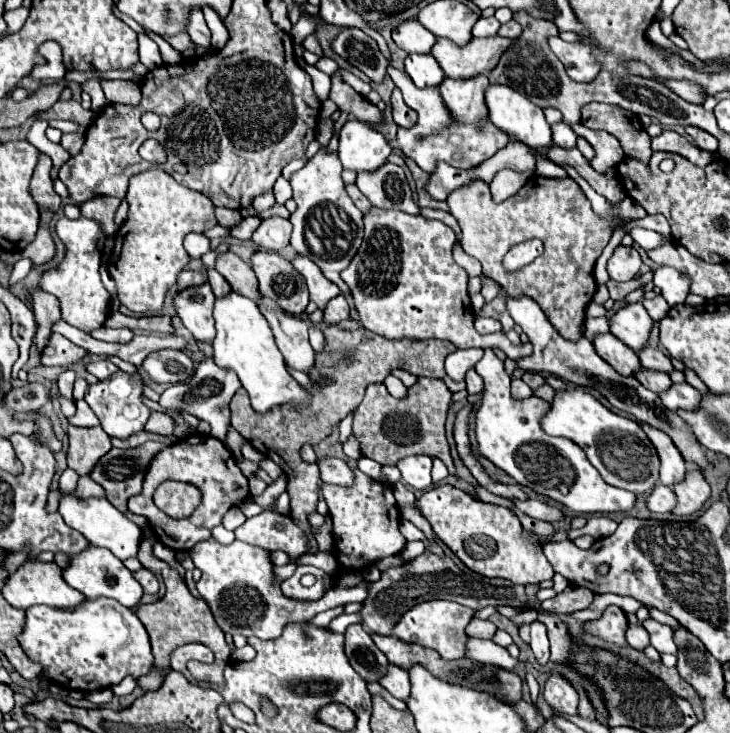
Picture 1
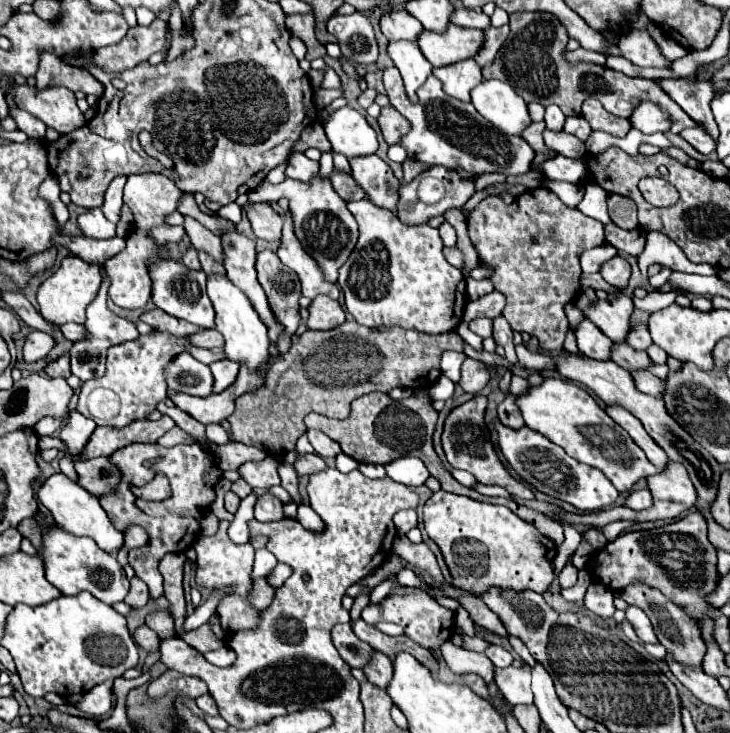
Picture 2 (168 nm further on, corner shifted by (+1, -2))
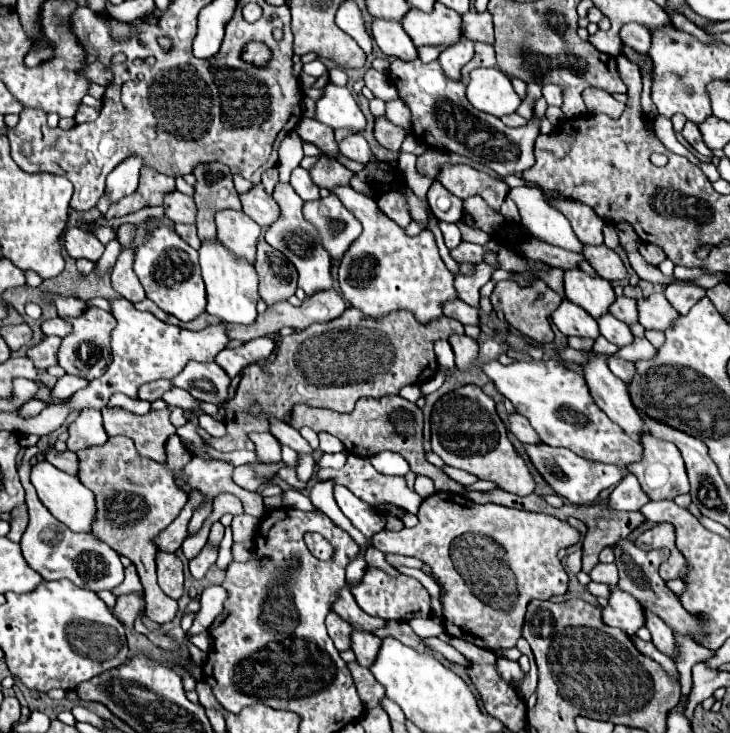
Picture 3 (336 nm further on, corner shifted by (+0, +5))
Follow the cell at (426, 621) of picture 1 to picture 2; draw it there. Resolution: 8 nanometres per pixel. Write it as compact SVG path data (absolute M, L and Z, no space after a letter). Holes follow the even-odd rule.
M416 593L416 595L392 595L386 597L382 603L378 605L368 605L362 611L362 619L370 625L380 623L380 621L388 621L388 623L396 623L404 629L404 635L410 637L412 641L416 641L418 645L422 645L424 649L432 651L436 657L440 655L440 647L442 643L446 643L452 633L454 633L454 611L442 607L434 597L430 597L428 593Z

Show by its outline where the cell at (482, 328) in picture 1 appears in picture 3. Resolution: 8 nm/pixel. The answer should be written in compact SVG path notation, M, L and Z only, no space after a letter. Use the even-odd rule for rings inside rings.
M447 300L441 308L445 316L455 318L461 324L479 324L479 310L461 300Z

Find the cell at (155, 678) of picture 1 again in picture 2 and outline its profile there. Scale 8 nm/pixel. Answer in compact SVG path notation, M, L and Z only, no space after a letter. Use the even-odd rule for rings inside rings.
M140 625L136 631L134 631L134 641L140 649L144 649L146 653L154 653L160 649L160 637L148 627L148 625Z

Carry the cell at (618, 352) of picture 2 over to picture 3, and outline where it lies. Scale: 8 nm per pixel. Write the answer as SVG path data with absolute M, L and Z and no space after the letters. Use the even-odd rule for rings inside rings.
M603 314L601 318L597 318L599 324L599 332L613 344L617 346L627 346L633 342L633 334L629 330L629 326L617 318L613 318L613 314Z

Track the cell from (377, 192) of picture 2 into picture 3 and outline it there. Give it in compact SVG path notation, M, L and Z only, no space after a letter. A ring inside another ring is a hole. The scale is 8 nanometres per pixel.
M349 134L347 138L343 138L339 142L339 148L349 160L355 160L355 162L361 162L361 164L369 164L371 148L369 148L367 140L361 134Z

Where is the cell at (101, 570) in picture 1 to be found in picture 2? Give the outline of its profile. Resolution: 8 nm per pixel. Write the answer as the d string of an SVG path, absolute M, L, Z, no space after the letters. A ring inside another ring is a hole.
M50 529L48 533L42 535L42 543L44 543L42 559L46 565L46 579L64 595L78 595L80 591L90 591L94 597L98 597L108 605L120 603L128 595L130 581L126 579L122 565L116 561L114 555L102 551L96 545L96 541L88 537L76 537L62 529Z

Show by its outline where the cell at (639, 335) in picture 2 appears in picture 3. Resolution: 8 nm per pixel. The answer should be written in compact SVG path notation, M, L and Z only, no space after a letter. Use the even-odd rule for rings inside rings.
M627 296L615 298L613 306L609 306L609 312L615 318L619 318L621 322L627 322L627 324L637 322L637 306L635 306L635 300L633 298L627 298Z

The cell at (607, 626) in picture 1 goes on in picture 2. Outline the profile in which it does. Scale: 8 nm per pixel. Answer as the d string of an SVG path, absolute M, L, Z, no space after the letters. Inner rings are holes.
M590 583L584 596L584 605L587 609L601 617L612 617L614 607L614 593L606 585Z

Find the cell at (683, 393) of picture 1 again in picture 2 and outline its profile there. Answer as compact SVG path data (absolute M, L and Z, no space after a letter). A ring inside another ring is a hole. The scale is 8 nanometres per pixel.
M632 373L634 381L636 381L636 387L642 391L642 393L648 393L652 397L662 397L664 395L664 381L658 379L656 375L652 373Z

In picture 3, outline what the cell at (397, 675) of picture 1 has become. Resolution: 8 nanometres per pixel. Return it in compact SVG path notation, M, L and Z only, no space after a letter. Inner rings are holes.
M353 630L351 632L351 650L355 652L355 658L361 666L369 668L369 662L377 656L377 646L381 646L381 638L377 638L371 632L365 630Z

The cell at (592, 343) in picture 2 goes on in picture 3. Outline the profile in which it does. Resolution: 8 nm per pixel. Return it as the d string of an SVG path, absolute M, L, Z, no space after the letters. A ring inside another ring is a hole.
M563 300L559 308L551 314L553 324L565 334L565 336L581 336L581 338L597 338L597 322L591 314L585 314L581 306Z

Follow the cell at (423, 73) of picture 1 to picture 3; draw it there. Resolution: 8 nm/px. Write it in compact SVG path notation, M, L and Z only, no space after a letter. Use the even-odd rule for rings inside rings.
M375 18L371 22L371 36L385 56L395 56L401 60L417 58L417 48L413 46L411 38L405 34L401 22L397 20Z

